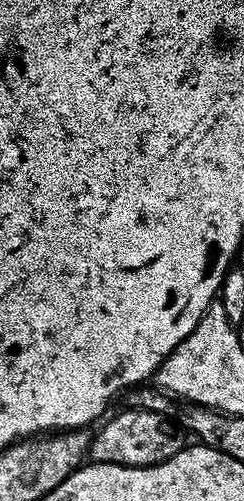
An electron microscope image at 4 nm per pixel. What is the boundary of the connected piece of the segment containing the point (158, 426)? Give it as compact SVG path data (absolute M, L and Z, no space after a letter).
M121 409L114 419L108 419L106 418L96 428L97 435L95 431L89 445L88 458L94 463L121 463L124 467L154 467L175 457L175 453L179 453L187 443L182 428L172 418L159 413Z

